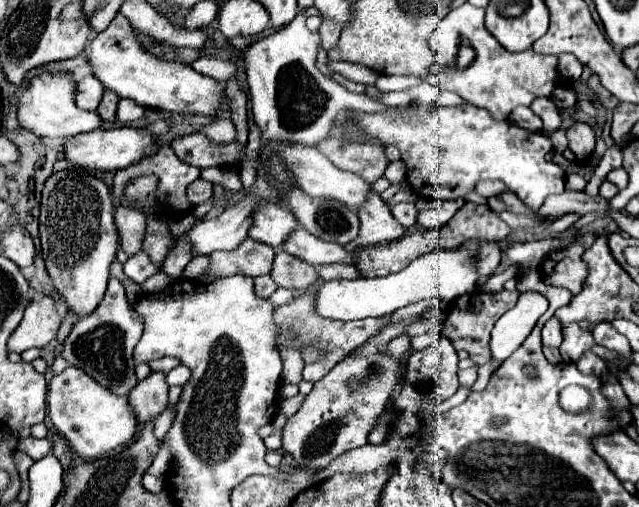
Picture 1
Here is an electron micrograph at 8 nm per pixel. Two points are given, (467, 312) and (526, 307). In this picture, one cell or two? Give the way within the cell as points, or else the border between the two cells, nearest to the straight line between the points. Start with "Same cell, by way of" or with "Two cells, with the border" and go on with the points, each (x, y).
Two cells, with the border (491, 362), (490, 339), (492, 329), (498, 322), (498, 319), (516, 305), (519, 294)

